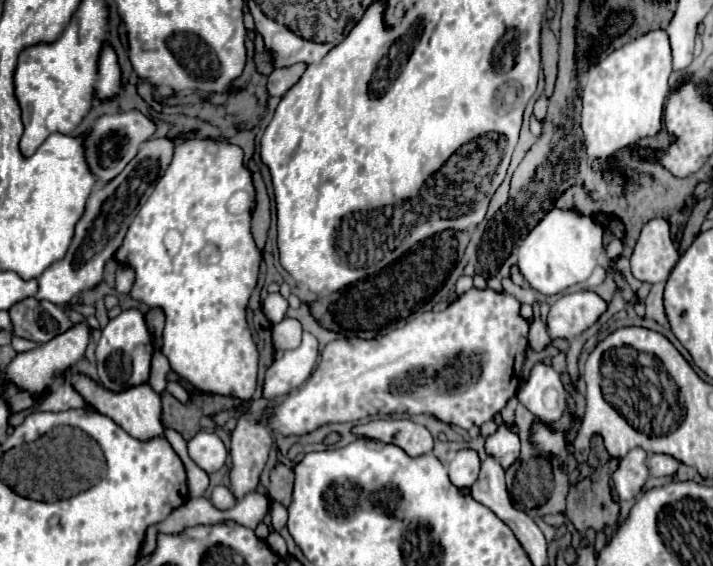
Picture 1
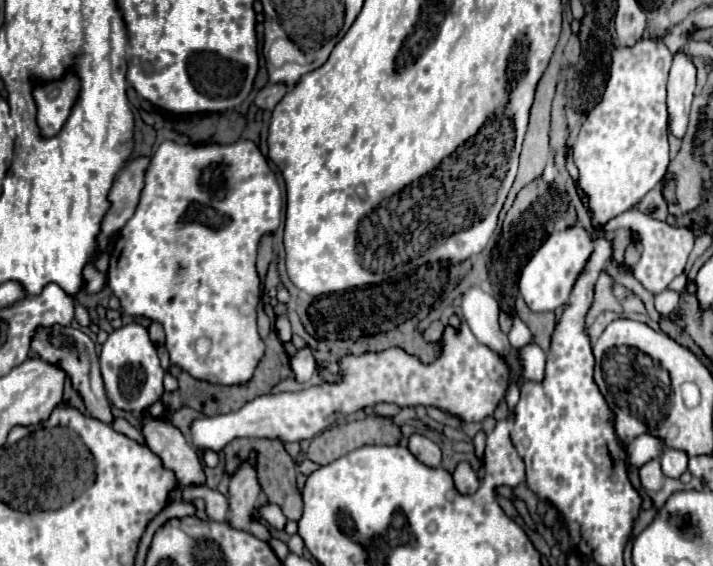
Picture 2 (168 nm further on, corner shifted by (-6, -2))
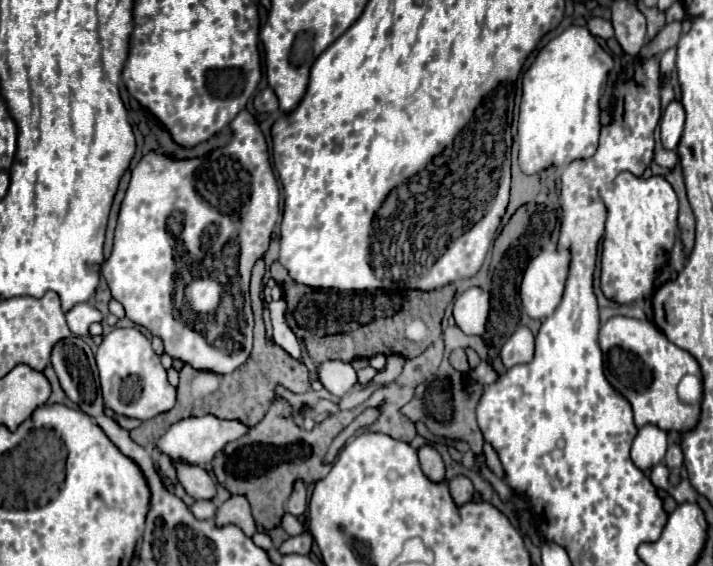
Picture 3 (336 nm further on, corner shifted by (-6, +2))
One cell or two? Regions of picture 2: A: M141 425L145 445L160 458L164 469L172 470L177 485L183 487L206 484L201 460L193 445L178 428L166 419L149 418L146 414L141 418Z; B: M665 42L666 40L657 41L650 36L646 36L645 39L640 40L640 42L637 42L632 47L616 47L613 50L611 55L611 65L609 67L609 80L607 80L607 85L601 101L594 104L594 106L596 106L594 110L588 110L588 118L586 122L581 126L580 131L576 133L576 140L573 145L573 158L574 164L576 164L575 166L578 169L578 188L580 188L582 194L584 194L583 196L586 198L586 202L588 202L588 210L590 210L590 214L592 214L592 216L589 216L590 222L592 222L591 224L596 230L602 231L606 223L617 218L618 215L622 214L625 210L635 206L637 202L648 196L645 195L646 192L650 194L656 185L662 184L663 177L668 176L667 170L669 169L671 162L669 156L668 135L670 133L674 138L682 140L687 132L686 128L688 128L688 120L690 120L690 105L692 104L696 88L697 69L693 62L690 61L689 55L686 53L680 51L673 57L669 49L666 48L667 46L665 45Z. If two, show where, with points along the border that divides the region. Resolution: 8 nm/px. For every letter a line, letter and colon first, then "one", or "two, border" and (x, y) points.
A: one
B: two, border (673, 57), (666, 80), (665, 105), (668, 133)

